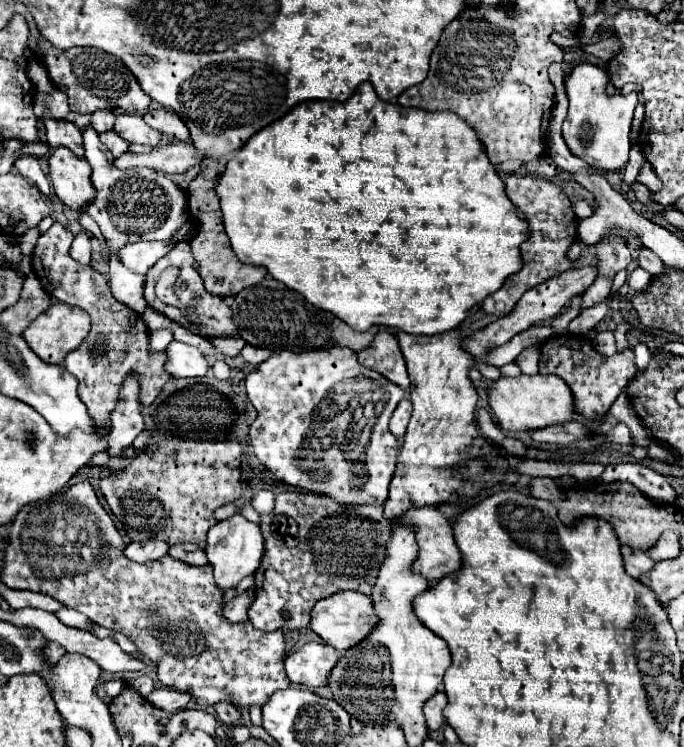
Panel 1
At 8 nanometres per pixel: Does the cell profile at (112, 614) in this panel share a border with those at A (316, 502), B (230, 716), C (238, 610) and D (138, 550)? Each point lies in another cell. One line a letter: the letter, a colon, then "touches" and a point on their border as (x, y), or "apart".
A: touches (263, 630)
B: touches (226, 700)
C: touches (228, 618)
D: touches (141, 562)

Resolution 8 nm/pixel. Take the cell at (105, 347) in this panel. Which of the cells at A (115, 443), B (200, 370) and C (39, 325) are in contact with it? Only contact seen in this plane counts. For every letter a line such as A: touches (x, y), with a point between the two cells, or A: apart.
A: touches (119, 398)
B: touches (165, 365)
C: touches (89, 328)

